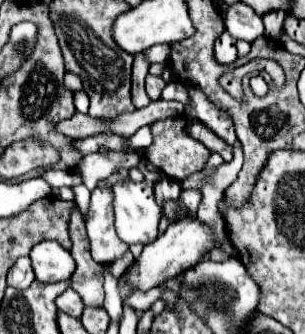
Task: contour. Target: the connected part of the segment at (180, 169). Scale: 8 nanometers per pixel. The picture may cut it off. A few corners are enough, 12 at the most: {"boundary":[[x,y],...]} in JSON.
{"boundary":[[186,116],[150,124],[146,158],[172,180],[206,166],[210,150]]}

